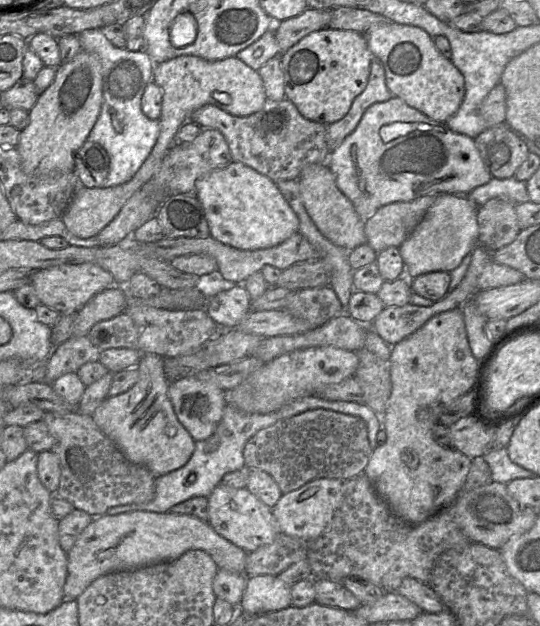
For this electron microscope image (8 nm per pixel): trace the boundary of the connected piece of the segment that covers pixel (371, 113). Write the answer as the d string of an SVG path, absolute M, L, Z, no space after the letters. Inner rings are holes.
M397 96L371 105L365 111L356 129L335 150L331 151L327 164L335 175L338 188L352 202L355 210L364 220L367 220L379 208L394 202L410 202L427 195L468 195L493 178L473 138L451 130L446 122L428 118ZM394 123L409 123L413 126L413 131L406 136L386 142L381 136L381 128Z

